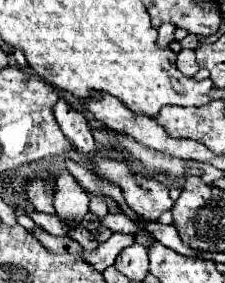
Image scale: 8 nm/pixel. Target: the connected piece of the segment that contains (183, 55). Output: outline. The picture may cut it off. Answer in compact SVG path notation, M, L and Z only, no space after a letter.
M180 50L176 64L178 64L178 70L184 76L194 76L200 70L198 62L196 62L196 56L194 56L194 50Z

